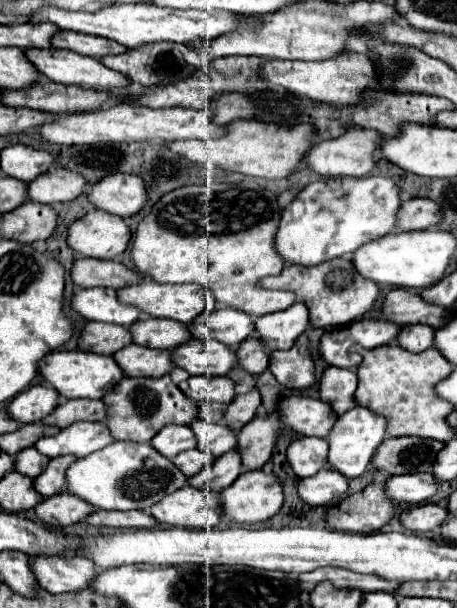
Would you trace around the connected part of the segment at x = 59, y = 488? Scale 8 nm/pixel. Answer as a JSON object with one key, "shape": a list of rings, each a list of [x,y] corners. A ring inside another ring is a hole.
{"shape":[[[58,456],[58,458],[52,458],[48,468],[34,480],[34,488],[44,496],[44,498],[50,498],[50,496],[56,496],[56,494],[62,494],[68,490],[68,484],[66,484],[66,468],[74,464],[74,456]]]}

